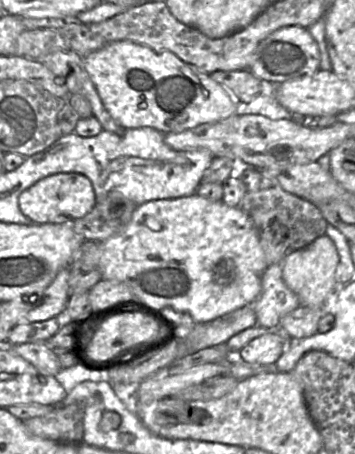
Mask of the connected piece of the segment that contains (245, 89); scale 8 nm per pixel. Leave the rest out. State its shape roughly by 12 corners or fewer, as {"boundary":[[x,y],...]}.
{"boundary":[[248,69],[214,71],[209,76],[238,102],[251,102],[261,80]]}

